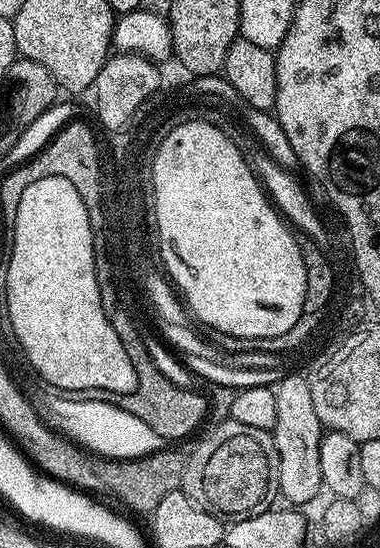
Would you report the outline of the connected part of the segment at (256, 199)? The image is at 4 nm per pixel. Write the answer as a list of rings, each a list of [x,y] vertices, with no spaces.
[[[190,122],[176,125],[159,142],[156,155],[153,156],[152,180],[153,196],[156,205],[156,232],[160,243],[160,260],[167,277],[174,283],[175,289],[182,295],[187,309],[197,314],[208,326],[213,326],[220,334],[229,334],[232,338],[263,338],[280,337],[291,330],[302,316],[303,293],[308,287],[306,278],[305,251],[296,243],[291,234],[289,223],[278,213],[270,201],[264,186],[258,181],[250,162],[240,155],[240,150],[224,135],[225,131],[211,124]]]

